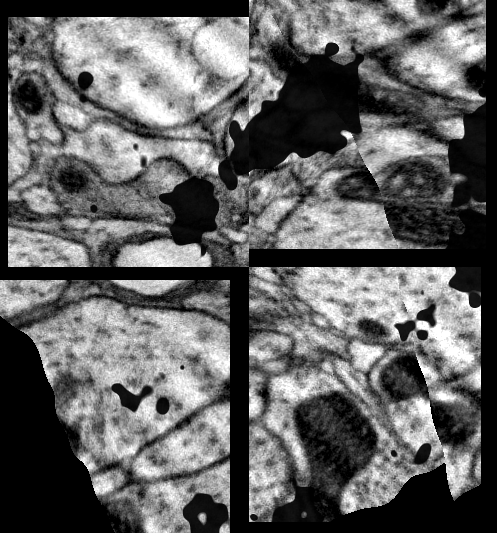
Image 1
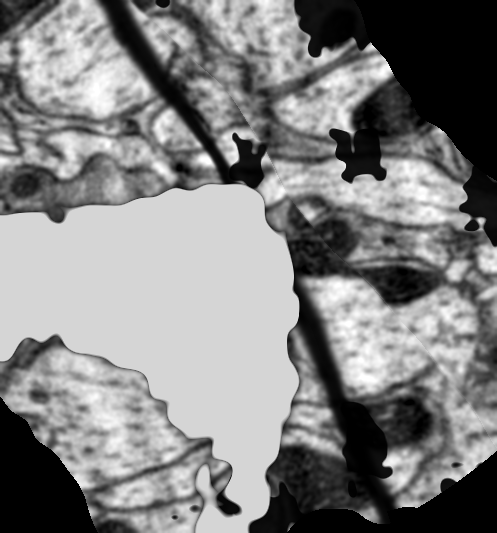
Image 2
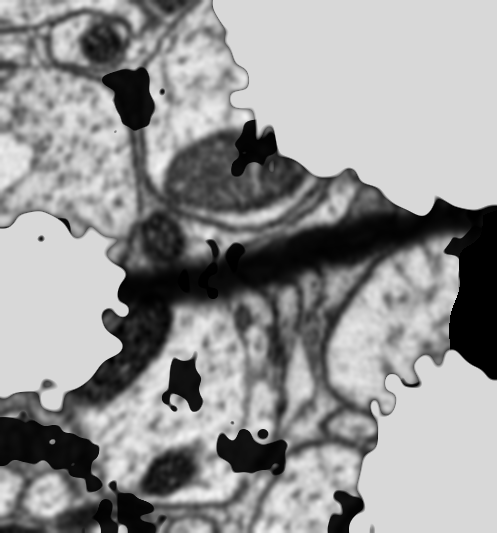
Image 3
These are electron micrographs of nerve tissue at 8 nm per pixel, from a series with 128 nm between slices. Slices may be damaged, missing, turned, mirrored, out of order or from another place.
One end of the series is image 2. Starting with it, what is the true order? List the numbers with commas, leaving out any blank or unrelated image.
2, 1, 3

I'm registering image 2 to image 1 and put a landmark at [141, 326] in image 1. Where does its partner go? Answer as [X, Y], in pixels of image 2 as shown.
[119, 382]

